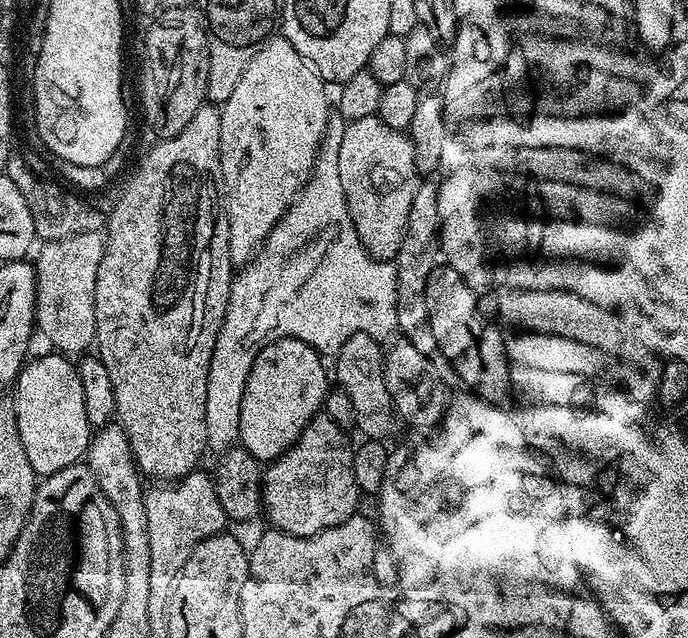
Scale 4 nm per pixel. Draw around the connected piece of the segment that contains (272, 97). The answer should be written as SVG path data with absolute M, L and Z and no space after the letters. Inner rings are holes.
M269 38L253 51L230 98L222 101L218 176L220 180L224 179L228 255L232 257L233 265L240 266L253 259L254 253L263 245L273 226L281 223L290 201L308 183L316 166L316 153L320 150L320 142L325 139L330 127L330 96L328 100L324 88L325 81L316 75L316 69L300 57L298 50L294 50L288 40Z

